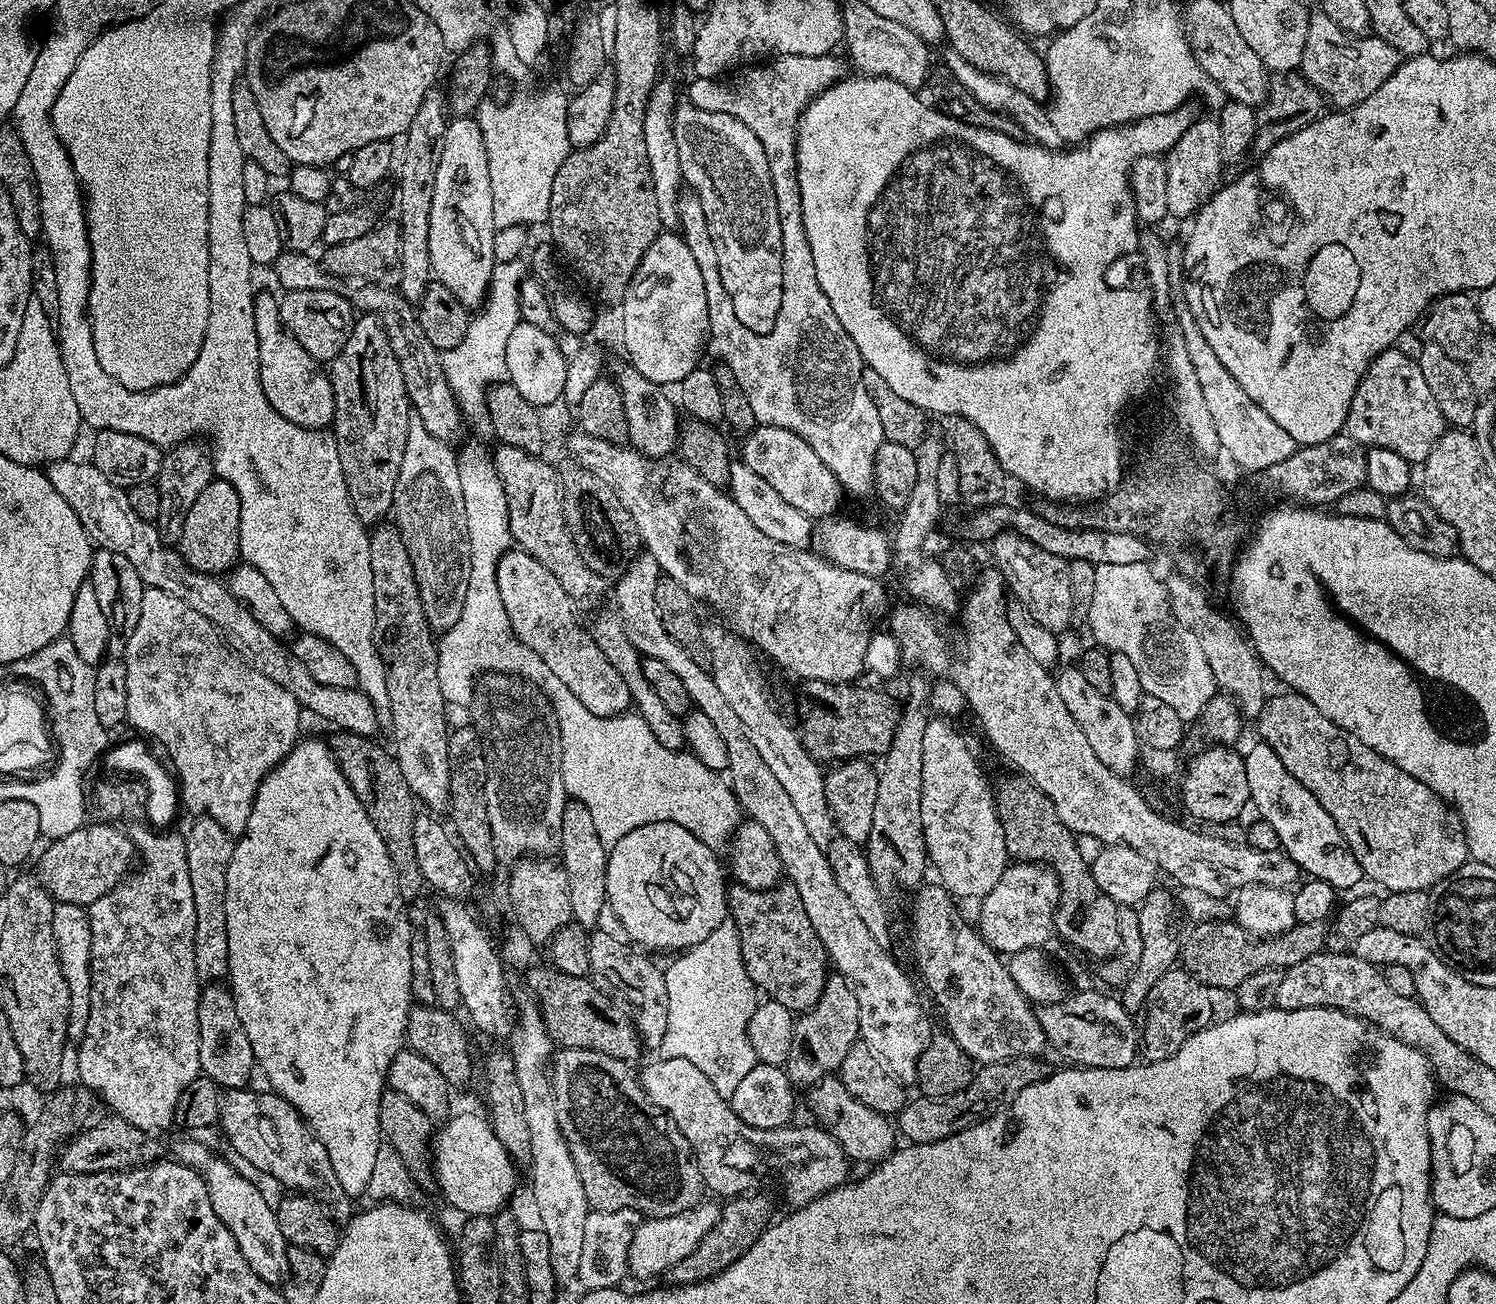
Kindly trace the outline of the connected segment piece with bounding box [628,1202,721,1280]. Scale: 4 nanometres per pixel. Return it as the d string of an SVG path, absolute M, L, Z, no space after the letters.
M701 1202L682 1214L674 1214L670 1218L644 1218L634 1230L634 1238L630 1242L628 1254L628 1271L640 1280L648 1280L651 1276L663 1277L674 1266L674 1262L682 1262L686 1254L690 1254L706 1238L710 1226L714 1226L720 1217L721 1205Z

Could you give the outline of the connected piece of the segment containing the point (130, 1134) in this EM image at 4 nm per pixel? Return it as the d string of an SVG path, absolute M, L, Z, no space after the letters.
M109 1117L85 1131L84 1129L79 1131L63 1147L58 1158L61 1171L72 1173L121 1172L146 1164L155 1164L163 1157L162 1146L155 1135L140 1130L120 1117Z

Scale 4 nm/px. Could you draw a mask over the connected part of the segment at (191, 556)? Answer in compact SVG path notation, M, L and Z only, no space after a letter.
M214 478L206 490L198 494L194 506L190 506L190 514L186 514L178 551L190 567L207 574L227 573L241 559L240 499L238 490L234 490L230 482Z

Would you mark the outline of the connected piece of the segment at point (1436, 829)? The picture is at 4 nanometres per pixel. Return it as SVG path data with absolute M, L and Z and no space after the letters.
M1284 690L1281 696L1269 695L1264 701L1264 708L1260 711L1258 723L1260 723L1259 739L1268 744L1270 750L1274 750L1274 754L1278 754L1278 758L1282 758L1282 766L1286 766L1286 770L1290 770L1290 774L1294 774L1294 778L1298 778L1298 782L1302 782L1302 786L1306 786L1306 790L1310 790L1310 794L1314 794L1314 798L1318 798L1318 802L1322 802L1326 814L1330 814L1330 818L1334 818L1338 830L1342 830L1342 838L1346 838L1354 858L1358 858L1358 866L1362 866L1364 875L1369 881L1372 879L1374 883L1381 884L1388 892L1405 892L1406 890L1423 892L1435 889L1441 880L1445 880L1450 874L1454 874L1454 870L1458 870L1462 865L1468 863L1470 859L1468 841L1460 834L1452 836L1451 830L1448 829L1449 809L1446 807L1445 801L1436 796L1434 790L1430 790L1430 786L1418 782L1418 778L1406 774L1406 770L1402 770L1382 754L1370 750L1370 746L1366 746L1366 742L1358 742L1358 738L1354 738L1354 734L1342 730L1342 726L1334 726L1334 722L1330 722L1330 718L1326 718L1326 714L1322 714L1322 710L1318 710L1318 706L1314 706L1314 702L1310 702L1310 698L1291 690Z

